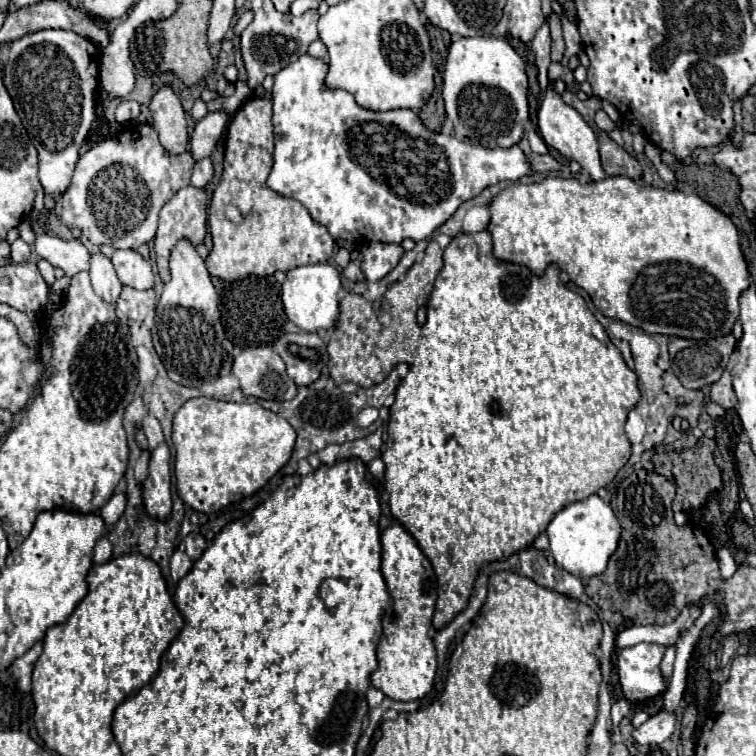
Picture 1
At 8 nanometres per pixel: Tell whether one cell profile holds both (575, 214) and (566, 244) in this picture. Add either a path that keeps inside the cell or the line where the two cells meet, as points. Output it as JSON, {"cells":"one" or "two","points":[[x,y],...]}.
{"cells":"one","points":[[563,242]]}

